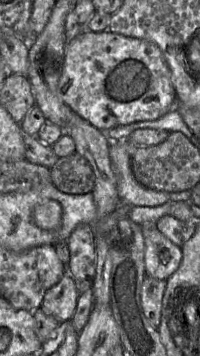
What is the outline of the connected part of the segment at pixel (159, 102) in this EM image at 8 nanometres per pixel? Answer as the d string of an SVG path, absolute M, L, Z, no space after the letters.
M84 29L84 32L72 40L68 40L65 47L64 66L58 83L57 91L61 100L73 112L103 132L107 132L109 129L117 126L127 125L134 122L157 120L176 106L176 95L171 82L170 70L159 47L153 42L143 39L125 37L109 30L92 32Z

